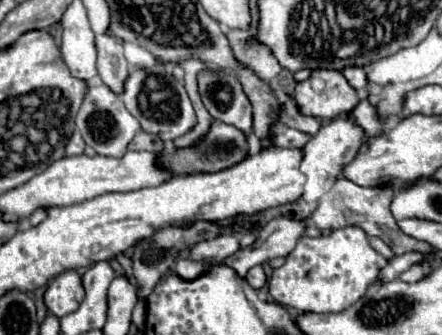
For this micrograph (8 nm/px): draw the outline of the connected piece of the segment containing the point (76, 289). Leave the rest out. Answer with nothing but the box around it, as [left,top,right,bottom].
[45,271,85,317]

